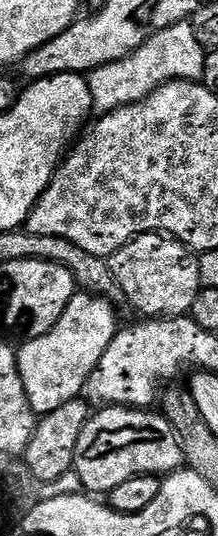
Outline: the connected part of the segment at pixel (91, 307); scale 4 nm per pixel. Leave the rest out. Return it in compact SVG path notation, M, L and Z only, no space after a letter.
M80 291L70 299L66 311L49 333L23 342L16 362L33 413L50 413L67 401L77 400L85 392L94 367L98 367L117 331L116 313L108 299Z

